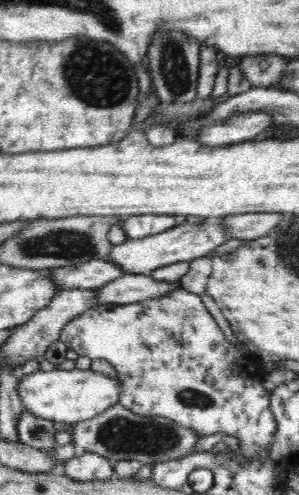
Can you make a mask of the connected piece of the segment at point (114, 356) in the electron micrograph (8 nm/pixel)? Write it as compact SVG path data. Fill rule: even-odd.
M181 289L169 296L136 304L99 303L68 322L59 339L69 351L91 360L105 359L115 367L122 382L118 404L133 414L149 418L165 417L199 436L215 432L236 436L247 461L258 458L259 452L275 438L275 415L270 409L270 394L261 385L266 374L248 366L248 356L240 354L234 344L227 341L223 330L197 294Z

